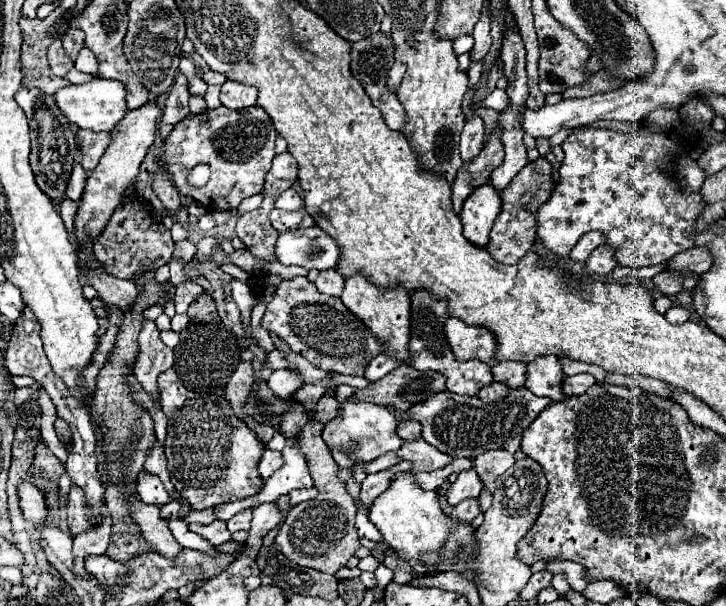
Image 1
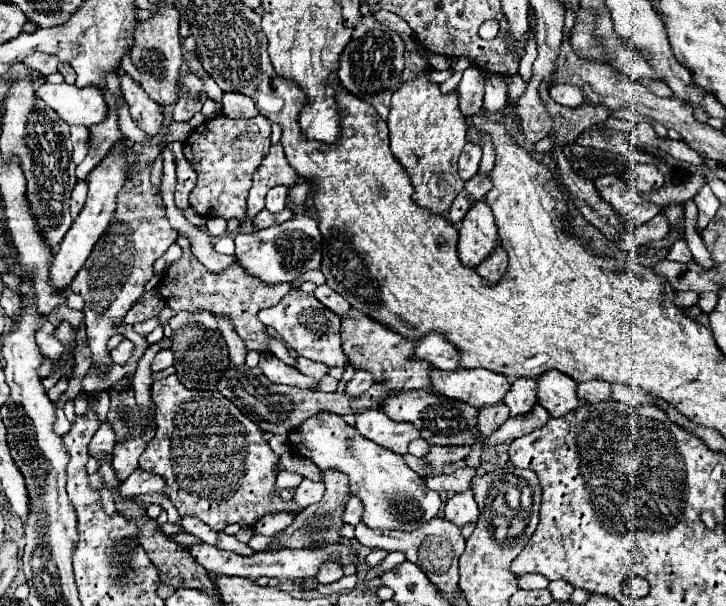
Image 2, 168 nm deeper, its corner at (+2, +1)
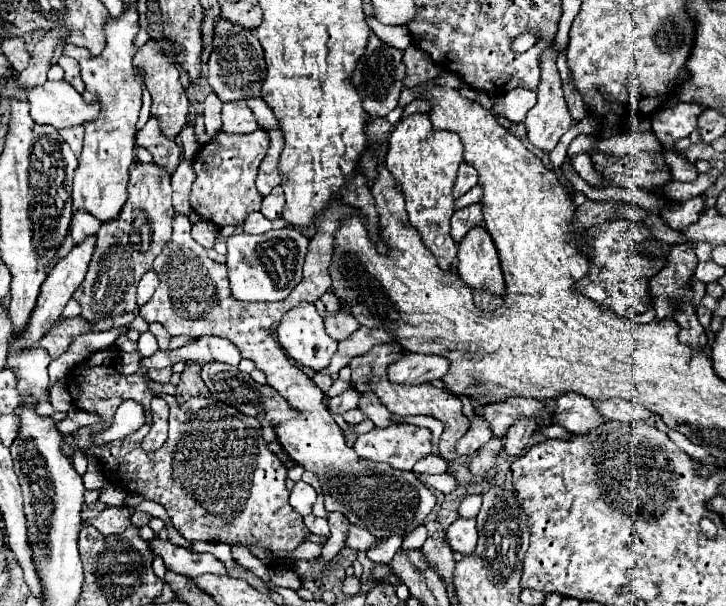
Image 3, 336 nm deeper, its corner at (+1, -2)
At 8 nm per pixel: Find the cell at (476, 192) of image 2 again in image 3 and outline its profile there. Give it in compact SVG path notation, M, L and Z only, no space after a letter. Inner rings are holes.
M476 202L476 204L470 204L466 208L460 208L454 212L452 216L452 230L450 230L450 236L460 242L464 238L464 234L474 228L476 224L482 224L482 204Z

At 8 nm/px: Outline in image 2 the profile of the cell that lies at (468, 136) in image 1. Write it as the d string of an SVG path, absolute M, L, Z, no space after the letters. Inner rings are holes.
M467 143L459 157L459 167L457 167L459 177L463 181L471 179L479 169L479 161L481 161L481 147L477 147L477 143Z

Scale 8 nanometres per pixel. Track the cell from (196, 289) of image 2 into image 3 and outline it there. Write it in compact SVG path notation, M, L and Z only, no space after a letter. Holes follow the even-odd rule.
M338 198L322 210L322 214L316 218L316 236L310 240L310 250L304 262L304 278L292 290L292 294L280 302L236 300L228 284L228 266L210 260L206 256L206 250L190 236L190 220L176 214L172 240L166 244L166 250L154 260L152 266L160 274L160 286L156 288L154 296L144 306L140 306L140 316L146 322L160 322L170 336L222 336L232 340L238 346L242 358L252 360L256 368L266 374L268 384L276 388L292 408L304 414L298 420L274 426L274 430L288 456L320 478L326 496L326 510L338 510L346 514L352 524L368 530L378 538L404 538L408 532L424 524L426 516L432 512L436 504L432 490L416 480L414 472L394 470L392 466L386 466L382 462L360 458L346 444L342 428L334 422L334 418L322 404L322 390L298 366L290 364L290 358L282 352L270 332L272 324L278 322L286 310L290 310L298 302L316 302L330 288L328 266L334 230L338 228L338 222L348 214L350 210L344 208L344 204L338 204Z

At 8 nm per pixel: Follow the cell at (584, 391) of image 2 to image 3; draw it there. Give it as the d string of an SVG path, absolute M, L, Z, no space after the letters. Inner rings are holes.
M622 398L596 400L594 406L608 420L620 420L620 422L632 422L632 424L640 420L650 420L650 412L642 404L634 404Z

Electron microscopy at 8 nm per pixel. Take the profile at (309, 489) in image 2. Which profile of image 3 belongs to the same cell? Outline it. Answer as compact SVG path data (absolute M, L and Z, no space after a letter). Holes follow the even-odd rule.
M296 482L294 484L294 490L290 492L290 506L302 514L302 516L308 516L312 512L312 506L316 502L316 490L306 484L306 482Z

